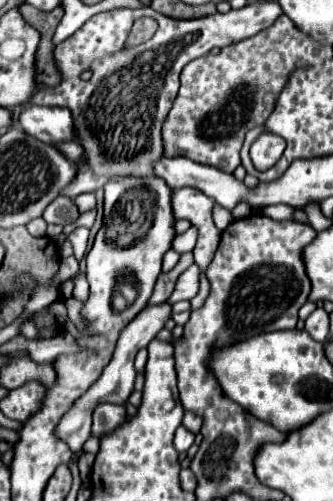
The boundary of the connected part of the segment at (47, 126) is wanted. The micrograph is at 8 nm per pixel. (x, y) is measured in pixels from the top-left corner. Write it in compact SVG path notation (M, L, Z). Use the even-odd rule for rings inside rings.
M25 107L19 115L21 129L45 143L75 141L73 117L65 107Z

